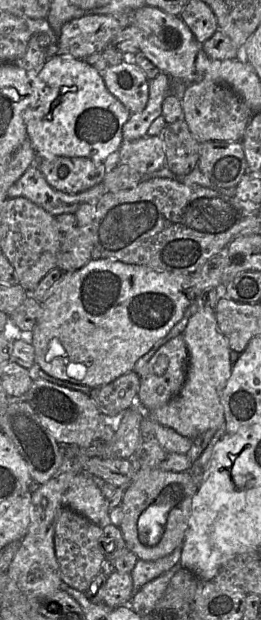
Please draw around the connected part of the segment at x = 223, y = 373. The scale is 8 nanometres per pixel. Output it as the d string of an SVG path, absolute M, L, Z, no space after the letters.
M209 307L199 309L190 317L182 336L188 350L185 382L170 402L152 411L147 411L147 415L158 424L193 440L208 430L217 431L224 425L221 396L231 376L231 349L217 326L215 310Z

